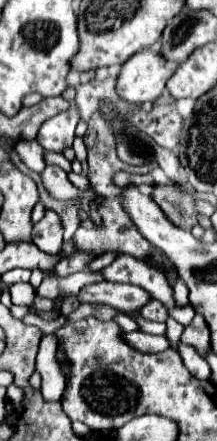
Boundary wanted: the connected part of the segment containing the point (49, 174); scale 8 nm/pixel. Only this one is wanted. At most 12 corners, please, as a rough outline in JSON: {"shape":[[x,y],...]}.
{"shape":[[62,167],[44,169],[44,185],[58,199],[94,201],[92,191],[76,189]]}

